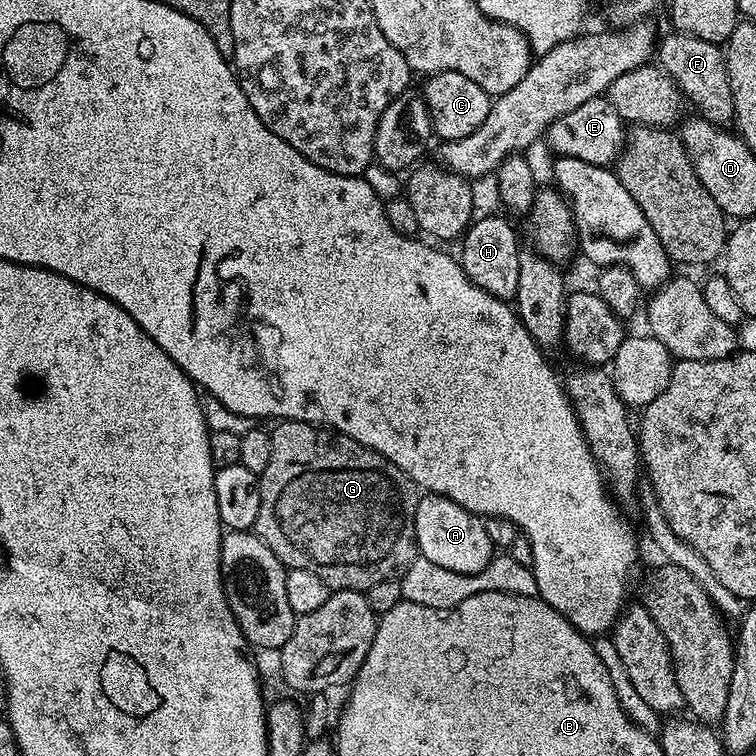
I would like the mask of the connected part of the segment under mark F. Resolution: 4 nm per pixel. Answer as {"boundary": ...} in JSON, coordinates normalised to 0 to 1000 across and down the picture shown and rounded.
{"boundary":[[[884,40],[880,48],[877,44],[872,49],[865,74],[872,89],[898,114],[901,126],[914,142],[915,138],[921,142],[917,144],[925,152],[954,167],[970,163],[974,147],[966,119],[960,69],[954,60],[934,56],[934,50],[918,50],[918,45]]]}

